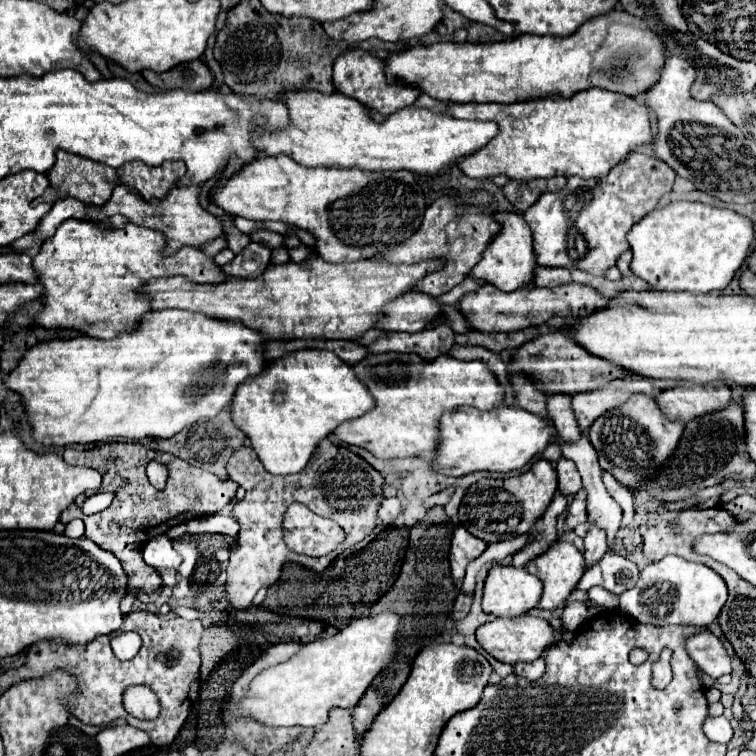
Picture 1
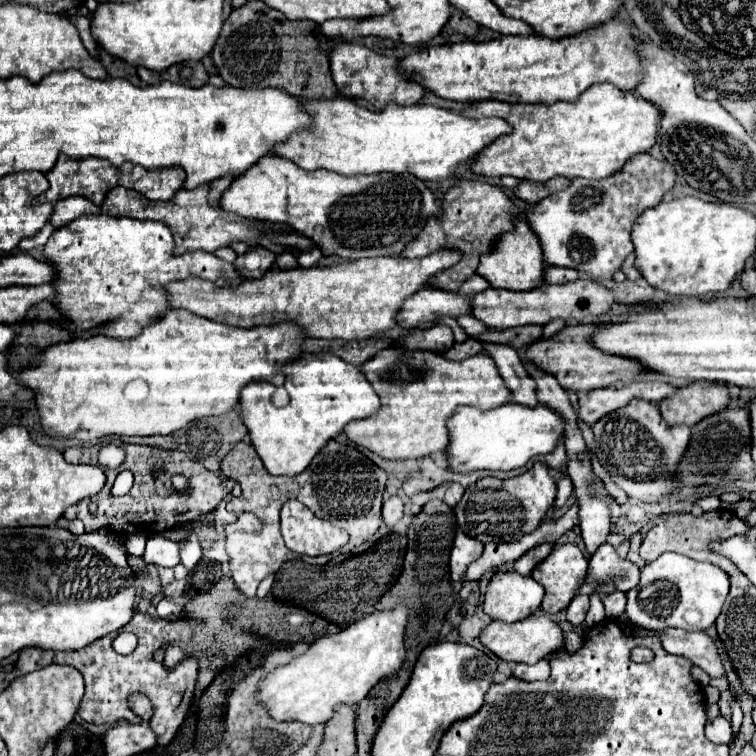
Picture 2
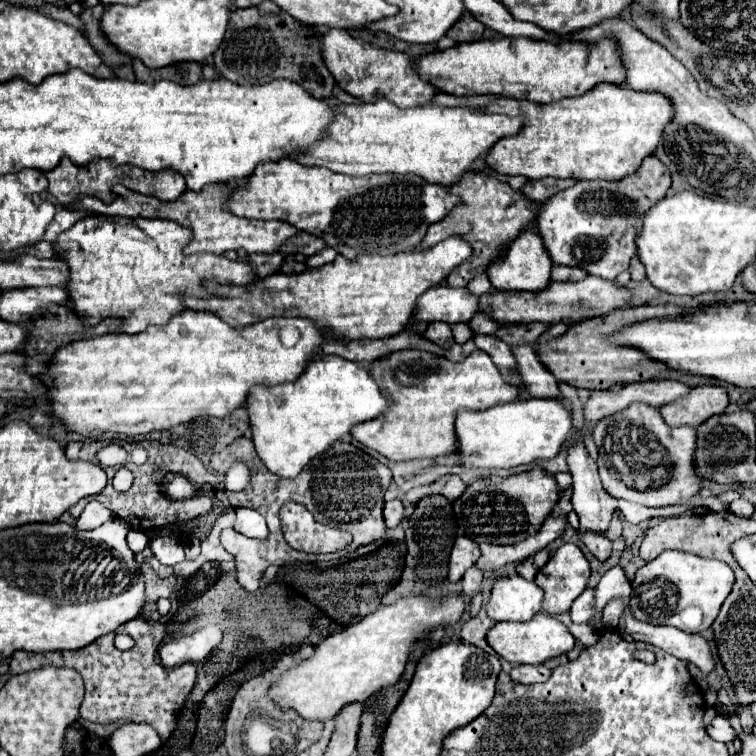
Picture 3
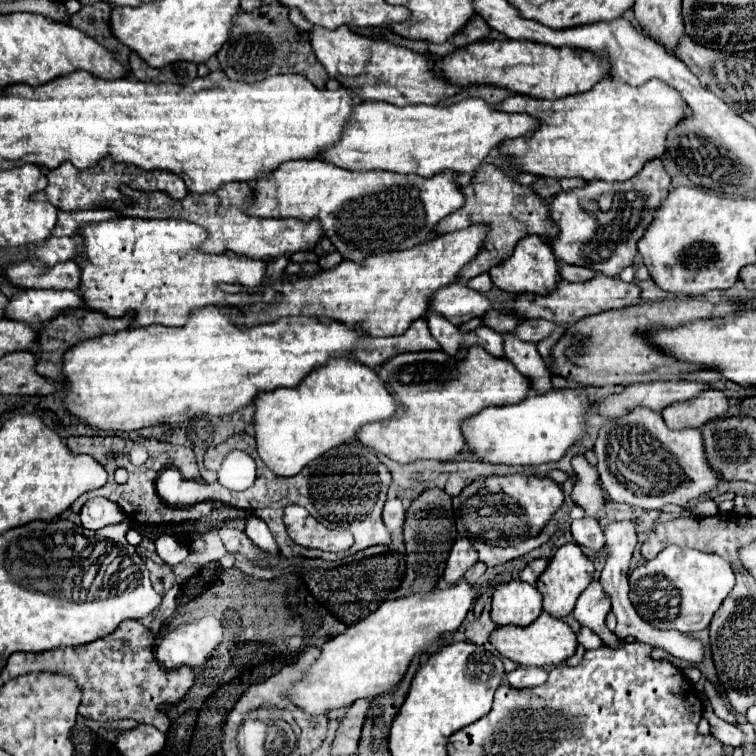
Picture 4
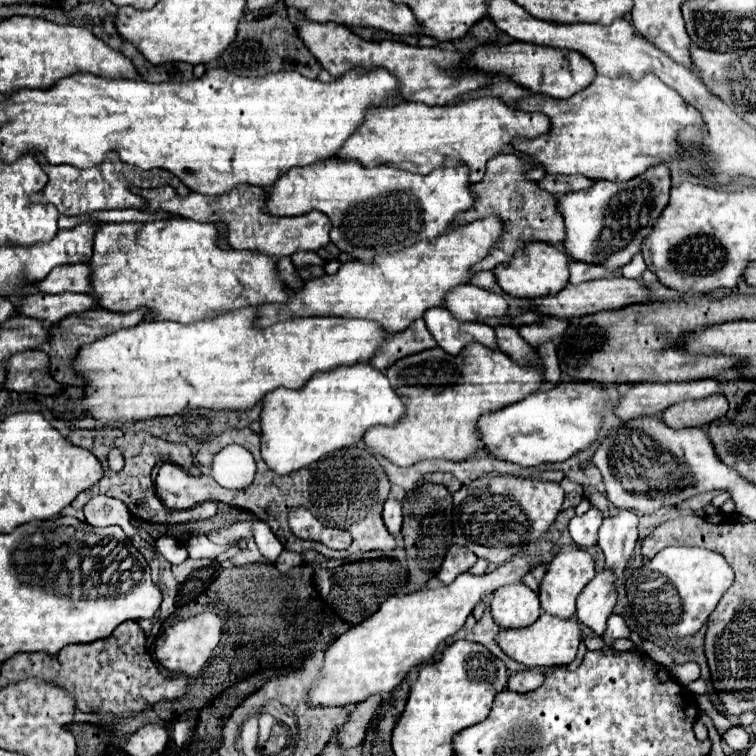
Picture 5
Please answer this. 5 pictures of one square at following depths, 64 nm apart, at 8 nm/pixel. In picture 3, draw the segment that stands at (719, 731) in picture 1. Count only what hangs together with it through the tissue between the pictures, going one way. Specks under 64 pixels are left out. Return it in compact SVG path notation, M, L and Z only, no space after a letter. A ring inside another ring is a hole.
M720 714L706 726L706 732L708 732L708 736L710 736L712 740L724 742L724 744L734 742L734 738L736 738L736 732L734 732L734 728L730 726L728 718L724 718L724 716L720 716Z

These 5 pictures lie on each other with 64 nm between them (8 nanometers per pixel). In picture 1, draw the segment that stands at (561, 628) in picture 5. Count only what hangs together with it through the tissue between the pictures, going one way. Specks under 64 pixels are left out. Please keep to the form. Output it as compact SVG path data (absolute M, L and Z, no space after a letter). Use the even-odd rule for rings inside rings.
M522 614L518 618L494 618L486 624L482 624L476 630L476 640L490 656L514 666L518 662L532 662L532 660L540 658L544 648L554 644L556 636L554 636L552 626L544 618Z

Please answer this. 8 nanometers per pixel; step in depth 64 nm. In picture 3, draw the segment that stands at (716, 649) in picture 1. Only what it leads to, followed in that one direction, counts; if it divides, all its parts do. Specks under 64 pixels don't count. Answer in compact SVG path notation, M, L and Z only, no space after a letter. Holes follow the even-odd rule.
M628 606L624 610L624 622L626 622L626 628L624 630L618 628L622 634L632 636L634 640L650 642L676 658L688 660L706 674L710 674L716 668L714 654L708 646L708 640L702 634L688 634L674 626L652 626L652 624L638 622L632 618Z

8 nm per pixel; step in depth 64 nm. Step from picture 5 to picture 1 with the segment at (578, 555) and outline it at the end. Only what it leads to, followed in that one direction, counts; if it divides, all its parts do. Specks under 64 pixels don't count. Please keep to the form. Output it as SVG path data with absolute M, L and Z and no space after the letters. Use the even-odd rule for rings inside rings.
M558 540L542 556L530 560L526 570L536 574L544 586L538 606L552 612L564 604L584 574L584 556L576 550L574 544Z

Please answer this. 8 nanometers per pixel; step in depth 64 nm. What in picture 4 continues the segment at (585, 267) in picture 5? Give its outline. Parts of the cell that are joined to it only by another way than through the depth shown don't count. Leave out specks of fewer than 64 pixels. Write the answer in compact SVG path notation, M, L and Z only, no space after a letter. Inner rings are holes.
M560 264L560 276L562 276L562 280L568 280L568 282L584 282L584 280L590 280L592 276L596 276L596 272L592 272L588 268L572 266L572 264Z

